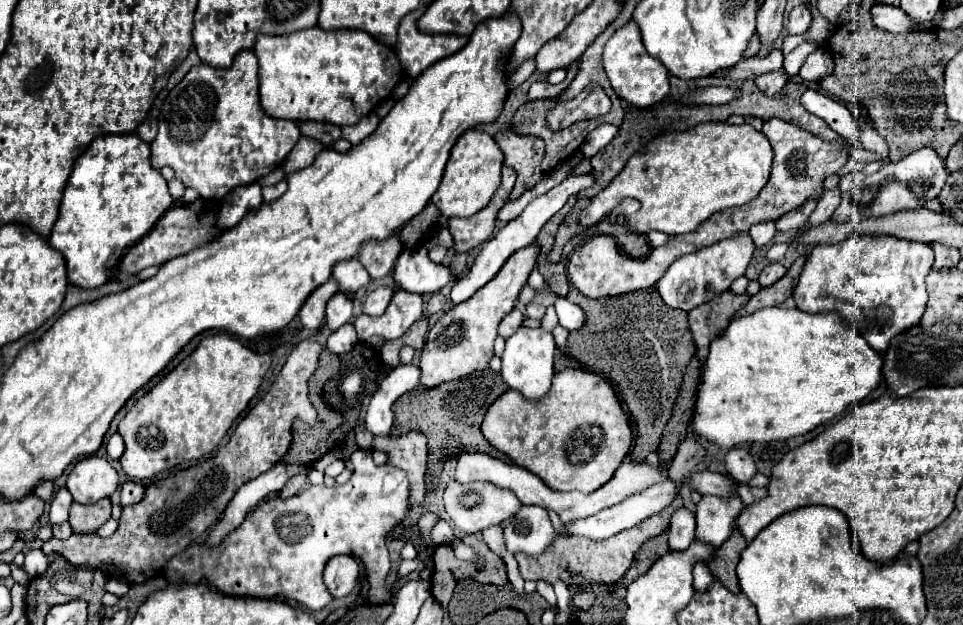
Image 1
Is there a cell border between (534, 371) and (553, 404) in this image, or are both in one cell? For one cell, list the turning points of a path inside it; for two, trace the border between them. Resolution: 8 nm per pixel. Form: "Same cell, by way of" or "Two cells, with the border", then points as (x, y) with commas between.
Two cells, with the border (508, 389), (520, 392), (521, 396), (525, 397), (525, 400), (539, 403), (548, 396), (552, 386), (552, 379), (557, 373)

